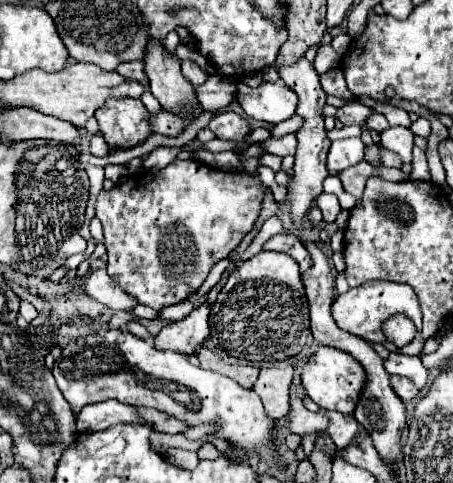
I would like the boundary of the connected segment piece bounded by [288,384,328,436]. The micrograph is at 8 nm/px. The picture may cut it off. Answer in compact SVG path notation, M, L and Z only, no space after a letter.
M290 387L290 412L288 414L288 430L292 434L312 434L312 432L326 432L328 418L322 412L310 412L304 408L302 398L298 395L296 387Z

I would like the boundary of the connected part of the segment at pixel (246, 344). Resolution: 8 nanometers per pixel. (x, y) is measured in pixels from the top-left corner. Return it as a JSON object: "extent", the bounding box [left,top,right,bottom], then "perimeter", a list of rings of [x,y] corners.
{"extent":[210,252,310,362],"perimeter":[[[260,252],[222,286],[210,310],[210,342],[234,358],[274,362],[300,354],[310,334],[310,314],[298,262],[282,252]]]}

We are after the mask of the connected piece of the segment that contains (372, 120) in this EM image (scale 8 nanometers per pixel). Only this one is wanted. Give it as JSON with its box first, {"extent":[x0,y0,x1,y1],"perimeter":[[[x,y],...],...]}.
{"extent":[366,112,388,132],"perimeter":[[[372,112],[372,114],[368,116],[368,120],[366,120],[366,126],[368,126],[370,130],[382,132],[382,130],[386,130],[386,128],[388,128],[388,120],[386,120],[382,114],[378,114],[378,112]]]}

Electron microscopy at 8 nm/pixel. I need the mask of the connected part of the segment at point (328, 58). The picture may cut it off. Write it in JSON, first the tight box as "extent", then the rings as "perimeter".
{"extent":[314,45,340,75],"perimeter":[[[331,45],[320,46],[314,61],[314,67],[319,75],[326,73],[339,64],[340,57]]]}

